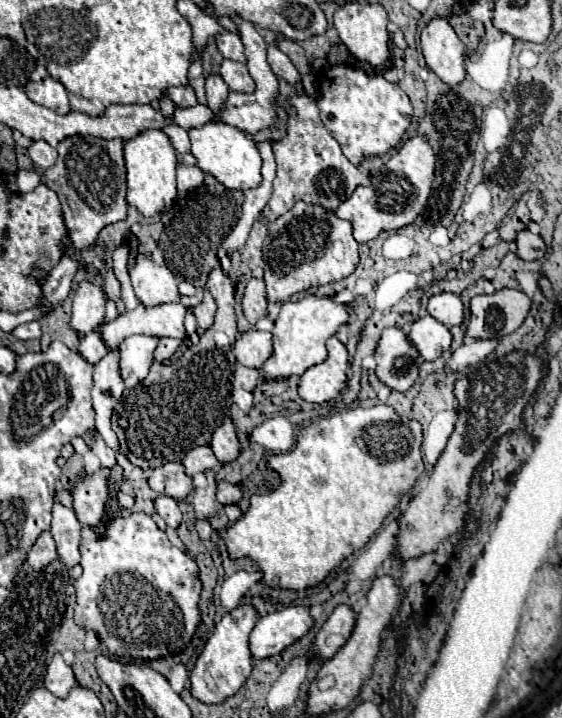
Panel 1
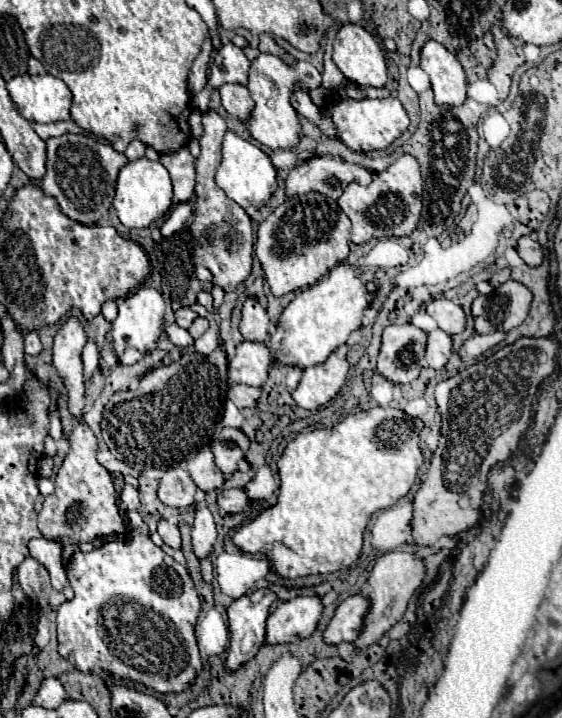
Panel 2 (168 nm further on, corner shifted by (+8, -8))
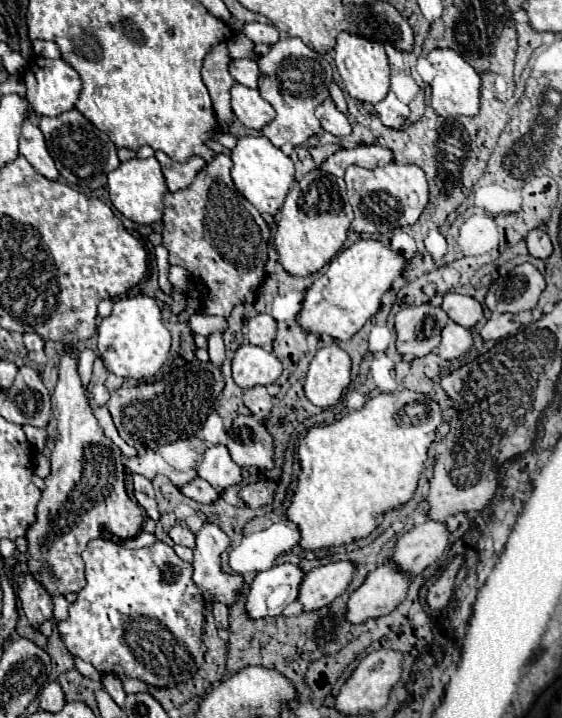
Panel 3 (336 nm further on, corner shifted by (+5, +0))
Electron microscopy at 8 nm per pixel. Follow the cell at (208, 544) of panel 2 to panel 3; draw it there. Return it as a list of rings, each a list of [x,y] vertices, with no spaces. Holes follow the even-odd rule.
[[[205,524],[199,532],[197,532],[197,546],[195,546],[195,562],[193,562],[193,582],[195,586],[203,592],[203,596],[207,596],[211,602],[223,602],[227,604],[227,608],[231,608],[243,594],[243,576],[237,576],[233,572],[225,572],[221,568],[221,554],[229,548],[231,538],[215,524]]]

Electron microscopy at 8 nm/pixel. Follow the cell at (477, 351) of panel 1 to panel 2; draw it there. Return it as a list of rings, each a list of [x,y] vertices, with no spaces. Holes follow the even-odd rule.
[[[492,332],[492,334],[472,334],[460,348],[458,356],[460,358],[478,358],[482,356],[486,350],[494,348],[496,344],[500,344],[506,338],[504,332]]]

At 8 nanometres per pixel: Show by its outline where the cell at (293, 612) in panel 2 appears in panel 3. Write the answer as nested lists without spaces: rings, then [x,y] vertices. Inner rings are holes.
[[[337,560],[313,568],[299,590],[299,600],[305,612],[323,608],[341,596],[355,576],[355,564],[351,560]]]

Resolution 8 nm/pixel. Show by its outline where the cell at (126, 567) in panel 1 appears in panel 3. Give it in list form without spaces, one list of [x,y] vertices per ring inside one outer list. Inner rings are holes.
[[[91,540],[83,550],[85,560],[85,588],[69,606],[69,618],[57,622],[61,640],[67,650],[85,662],[93,664],[99,672],[123,668],[129,678],[139,678],[155,688],[167,688],[187,682],[203,664],[203,594],[193,584],[193,566],[183,562],[175,550],[163,542],[145,548],[123,548],[111,540]]]

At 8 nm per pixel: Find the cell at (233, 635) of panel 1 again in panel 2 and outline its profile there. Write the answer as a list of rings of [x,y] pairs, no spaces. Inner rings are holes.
[[[260,588],[248,596],[234,600],[226,608],[230,630],[226,668],[242,668],[246,660],[252,660],[256,656],[258,648],[264,644],[264,626],[272,604],[274,594],[266,588]]]

